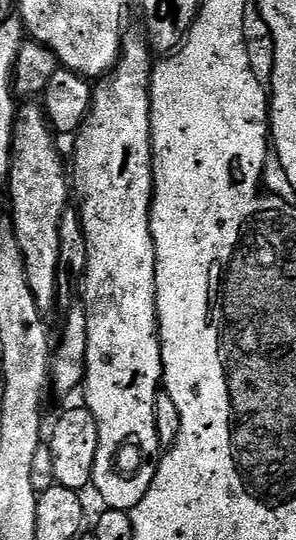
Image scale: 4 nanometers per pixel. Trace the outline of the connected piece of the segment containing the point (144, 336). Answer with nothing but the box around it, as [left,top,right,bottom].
[72,37,162,510]

